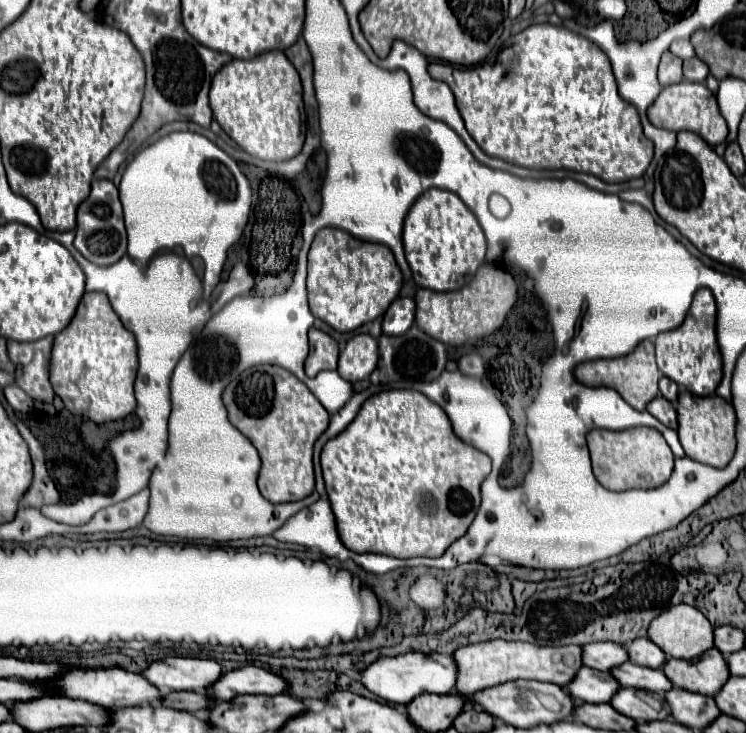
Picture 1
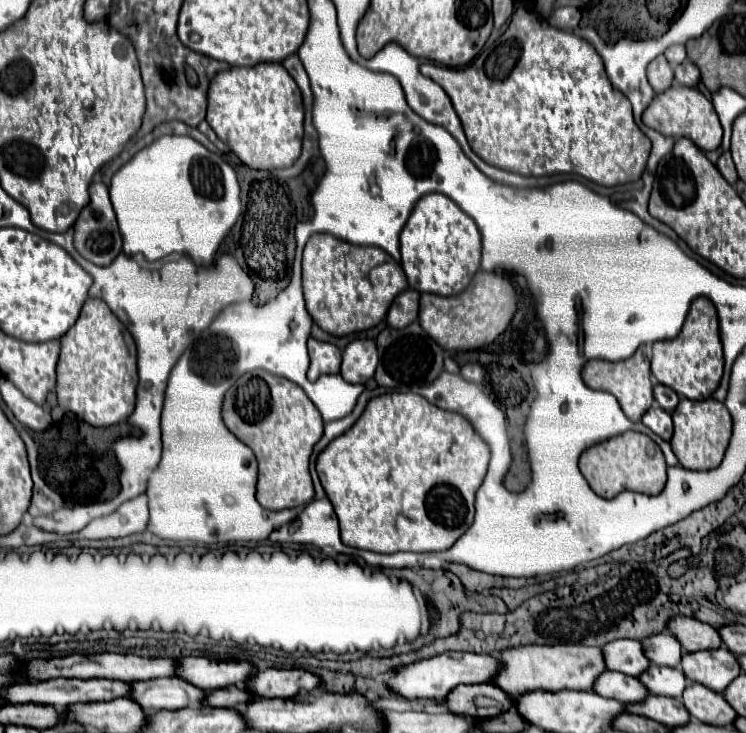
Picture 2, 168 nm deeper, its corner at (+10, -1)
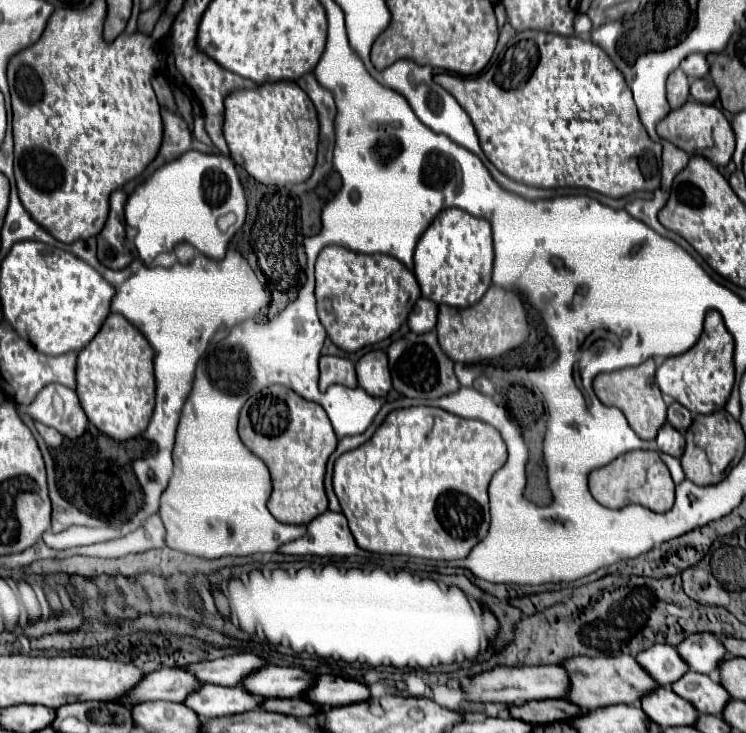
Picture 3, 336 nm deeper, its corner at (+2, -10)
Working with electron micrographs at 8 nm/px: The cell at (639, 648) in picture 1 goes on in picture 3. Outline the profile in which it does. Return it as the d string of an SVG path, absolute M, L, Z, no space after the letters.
M712 633L688 635L688 639L684 639L684 643L680 643L680 645L676 645L676 649L680 651L680 657L696 673L714 671L718 667L718 663L726 657L720 637L716 637Z

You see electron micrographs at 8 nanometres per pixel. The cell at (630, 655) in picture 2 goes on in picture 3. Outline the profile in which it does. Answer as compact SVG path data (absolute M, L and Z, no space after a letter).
M654 645L648 651L642 651L636 655L636 661L644 665L644 671L660 683L660 687L670 687L674 681L678 681L688 669L688 665L678 657L676 647L672 645Z

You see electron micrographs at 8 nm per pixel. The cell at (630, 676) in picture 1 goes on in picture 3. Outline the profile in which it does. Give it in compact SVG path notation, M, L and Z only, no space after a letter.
M688 671L684 677L672 683L672 691L676 691L676 695L682 699L688 699L688 703L692 703L700 713L708 715L720 715L730 699L720 683L694 671Z

